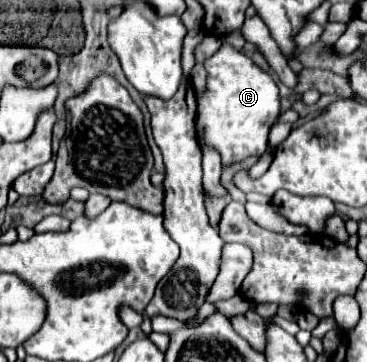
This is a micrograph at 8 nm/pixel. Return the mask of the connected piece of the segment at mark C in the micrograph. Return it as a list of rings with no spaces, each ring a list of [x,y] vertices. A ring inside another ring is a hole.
[[[223,42],[221,48],[205,60],[205,70],[209,72],[207,76],[207,92],[201,94],[197,100],[199,108],[197,108],[197,130],[199,130],[199,140],[215,150],[219,150],[221,158],[223,158],[223,166],[231,164],[231,162],[239,162],[245,158],[257,158],[265,152],[267,148],[267,134],[271,130],[271,126],[275,124],[277,116],[279,116],[279,88],[275,84],[275,80],[261,70],[251,58],[247,58],[243,52],[235,50],[231,44]]]

